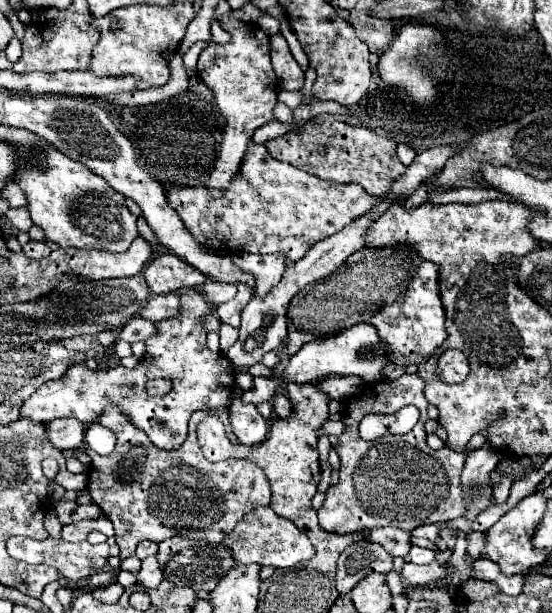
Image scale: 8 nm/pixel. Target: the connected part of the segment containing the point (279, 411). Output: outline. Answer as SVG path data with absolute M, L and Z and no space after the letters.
M276 394L272 400L272 408L278 418L286 418L286 414L290 414L290 400L284 394Z

